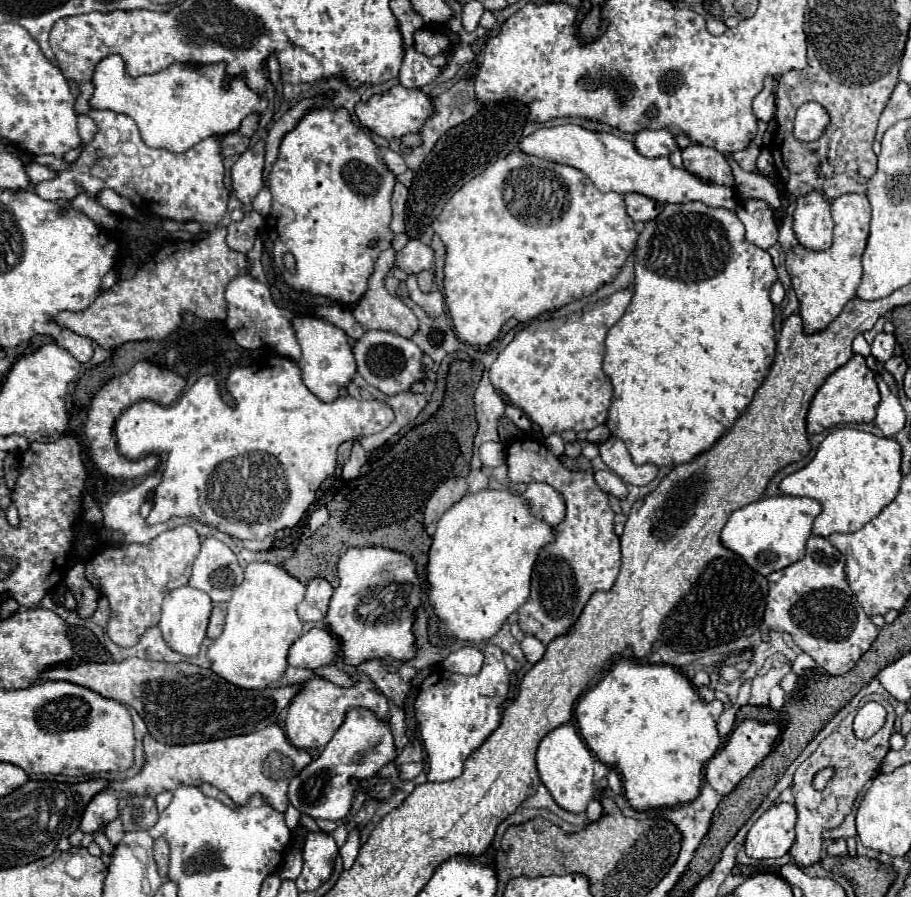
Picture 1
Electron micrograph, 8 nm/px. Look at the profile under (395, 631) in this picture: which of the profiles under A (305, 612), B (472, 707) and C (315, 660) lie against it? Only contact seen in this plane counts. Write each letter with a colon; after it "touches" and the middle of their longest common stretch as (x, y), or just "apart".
A: touches (328, 606)
B: apart
C: touches (336, 636)

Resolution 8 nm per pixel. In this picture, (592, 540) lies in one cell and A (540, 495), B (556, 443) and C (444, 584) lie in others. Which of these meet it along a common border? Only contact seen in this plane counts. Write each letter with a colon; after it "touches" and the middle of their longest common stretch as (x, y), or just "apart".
A: touches (558, 493)
B: touches (550, 450)
C: touches (533, 567)

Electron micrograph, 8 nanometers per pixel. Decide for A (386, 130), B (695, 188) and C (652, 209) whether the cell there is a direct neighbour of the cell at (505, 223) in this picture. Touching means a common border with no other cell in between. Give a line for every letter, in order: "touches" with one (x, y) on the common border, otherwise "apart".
A: apart
B: touches (572, 167)
C: touches (626, 210)

